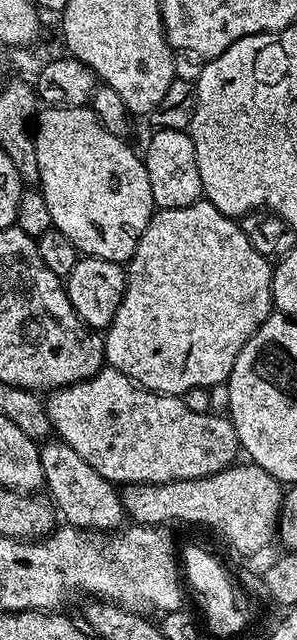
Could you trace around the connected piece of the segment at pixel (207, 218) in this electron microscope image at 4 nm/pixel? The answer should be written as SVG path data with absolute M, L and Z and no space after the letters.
M205 200L196 204L188 204L188 208L168 208L158 210L150 217L145 232L140 236L136 244L136 252L130 257L126 271L126 287L124 296L120 300L120 308L116 308L116 316L104 331L104 362L111 370L119 370L124 376L128 376L133 382L145 388L155 390L157 394L173 394L184 396L192 388L215 388L221 387L227 381L236 364L236 356L252 340L252 336L264 324L264 320L270 317L274 310L274 293L272 292L272 280L274 272L271 259L256 252L244 236L241 225L231 215L220 212L210 202Z

